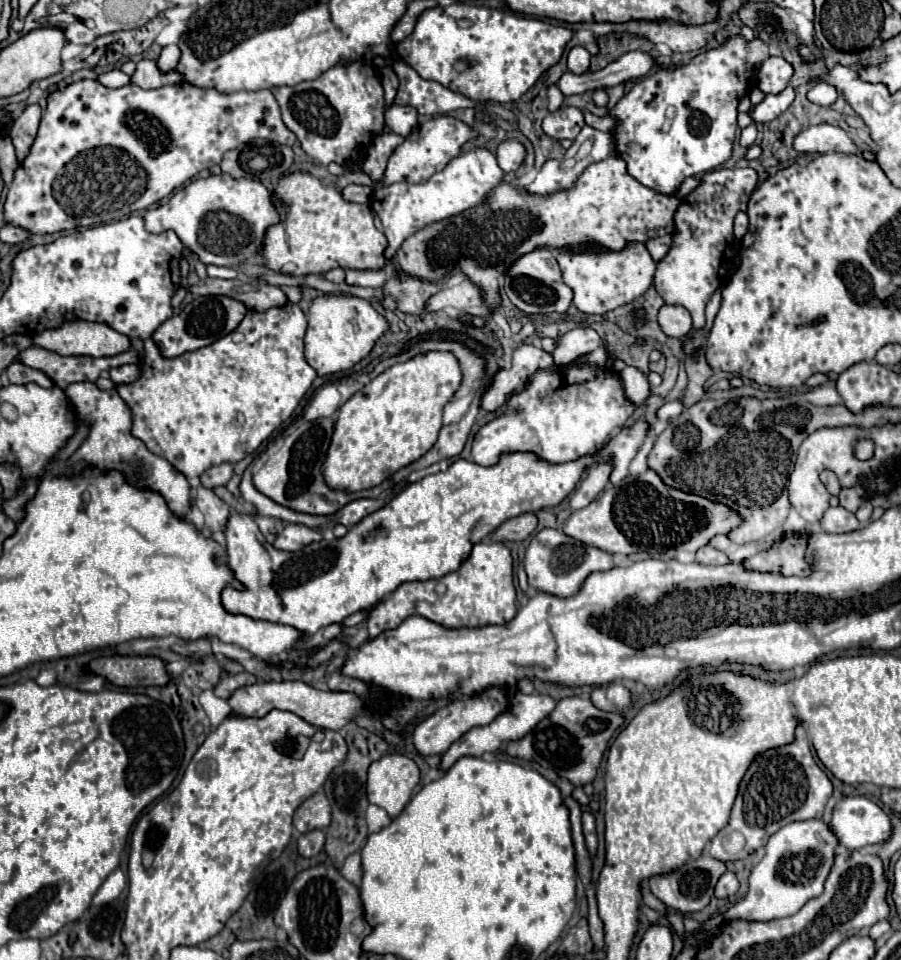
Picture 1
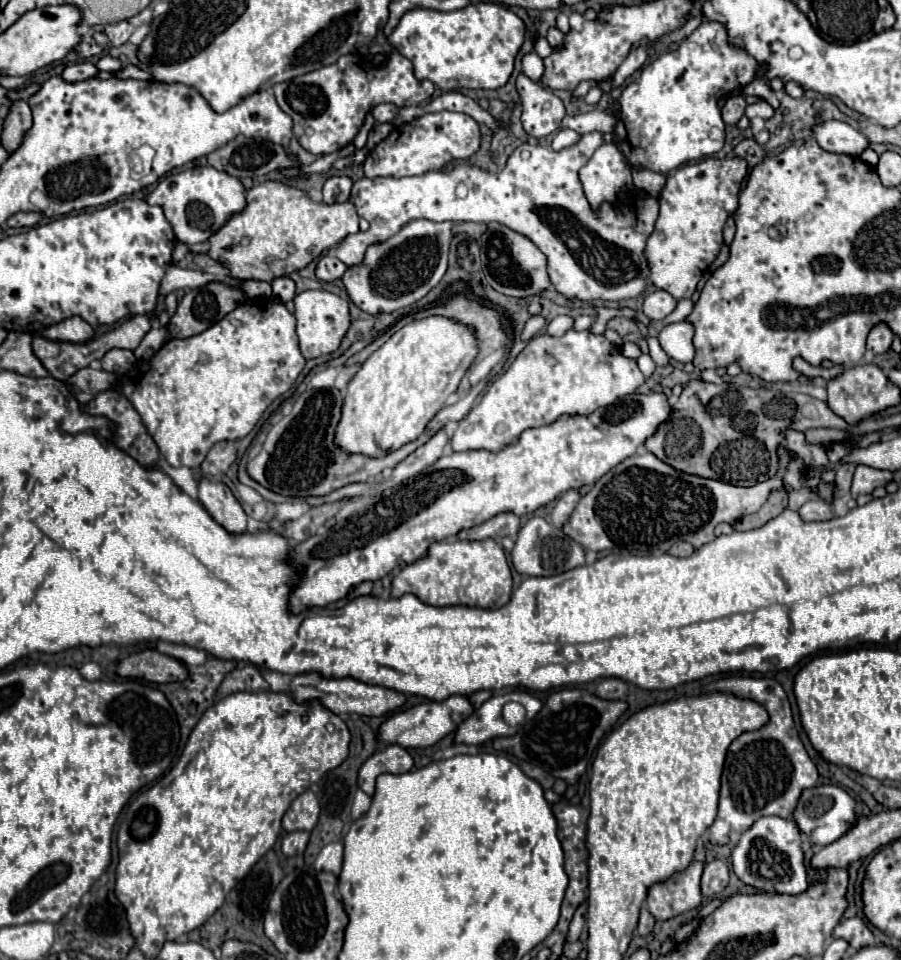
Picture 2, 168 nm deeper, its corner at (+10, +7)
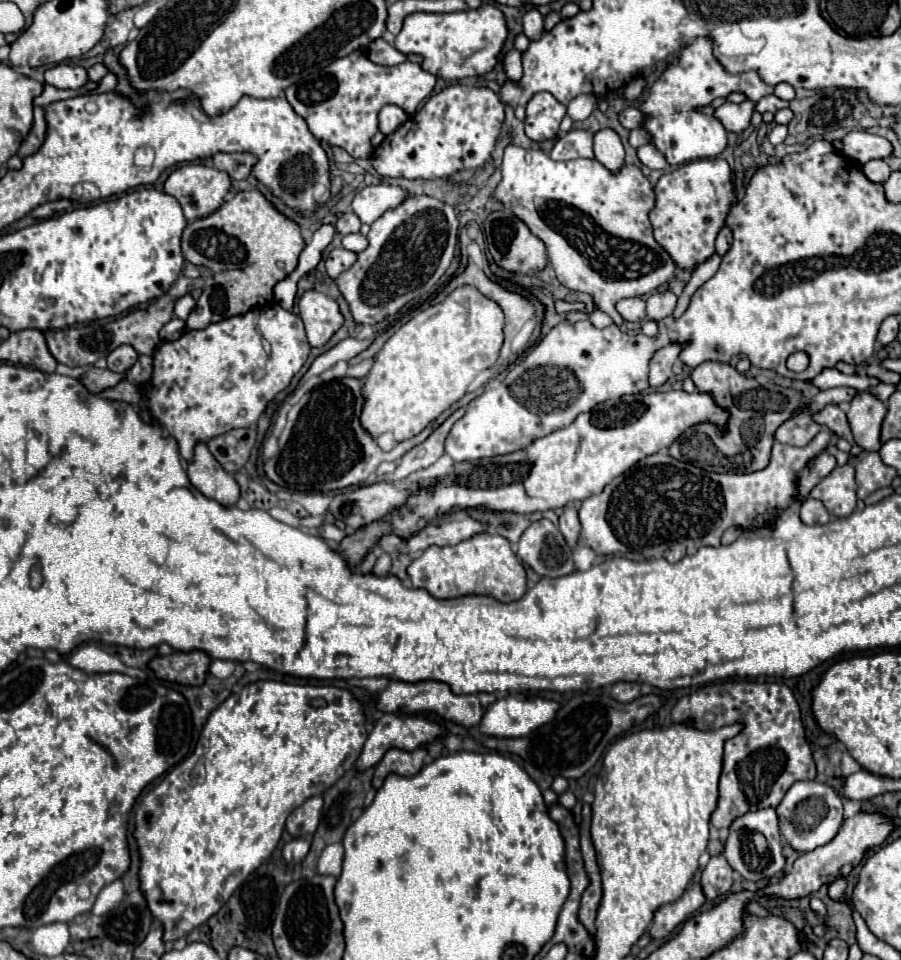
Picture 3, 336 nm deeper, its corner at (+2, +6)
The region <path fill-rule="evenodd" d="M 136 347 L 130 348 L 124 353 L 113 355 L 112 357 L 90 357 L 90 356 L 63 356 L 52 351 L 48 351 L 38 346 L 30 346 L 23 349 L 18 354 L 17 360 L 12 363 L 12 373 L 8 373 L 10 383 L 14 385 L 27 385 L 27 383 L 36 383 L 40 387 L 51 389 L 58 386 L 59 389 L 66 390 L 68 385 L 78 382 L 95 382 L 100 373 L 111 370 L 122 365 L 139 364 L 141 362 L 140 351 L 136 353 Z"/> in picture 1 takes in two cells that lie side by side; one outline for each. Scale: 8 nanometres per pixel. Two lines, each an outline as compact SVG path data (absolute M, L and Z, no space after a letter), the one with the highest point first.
M30 346L27 349L23 349L18 354L17 362L22 365L27 365L31 369L37 369L37 371L44 372L50 380L53 381L53 386L58 386L59 389L66 390L68 385L78 382L91 381L95 382L100 373L106 370L111 370L122 365L139 364L141 362L140 351L136 353L136 347L130 348L124 353L113 355L112 357L90 357L90 356L63 356L58 355L52 351L48 351L38 346Z
M17 360L12 363L12 373L8 373L8 378L10 379L10 383L14 385L36 383L36 385L40 385L40 387L45 387L46 389L53 387L53 381L44 372L31 369L27 365L22 365Z

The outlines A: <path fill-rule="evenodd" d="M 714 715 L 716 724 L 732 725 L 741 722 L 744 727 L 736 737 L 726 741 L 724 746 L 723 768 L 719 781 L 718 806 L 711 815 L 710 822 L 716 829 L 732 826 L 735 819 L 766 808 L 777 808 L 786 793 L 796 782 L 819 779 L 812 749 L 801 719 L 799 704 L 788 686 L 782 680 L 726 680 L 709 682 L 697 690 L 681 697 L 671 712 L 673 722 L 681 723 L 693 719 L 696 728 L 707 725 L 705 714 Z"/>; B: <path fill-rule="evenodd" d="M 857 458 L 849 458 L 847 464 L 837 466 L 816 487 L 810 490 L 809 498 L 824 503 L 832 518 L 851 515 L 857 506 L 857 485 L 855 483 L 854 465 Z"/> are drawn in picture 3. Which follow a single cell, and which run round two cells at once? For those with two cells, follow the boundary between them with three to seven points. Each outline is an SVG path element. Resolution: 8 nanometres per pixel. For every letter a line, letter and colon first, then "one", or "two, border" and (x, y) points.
A: one
B: one

